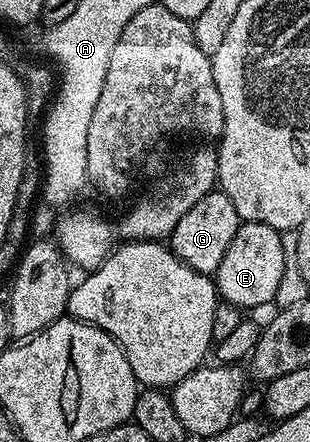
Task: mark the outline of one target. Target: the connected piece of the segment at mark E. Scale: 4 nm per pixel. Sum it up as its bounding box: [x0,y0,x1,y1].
[213,222,285,308]

